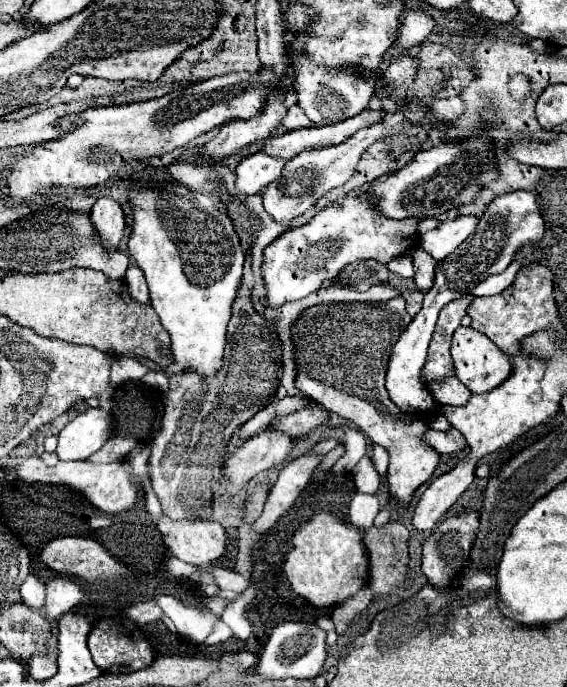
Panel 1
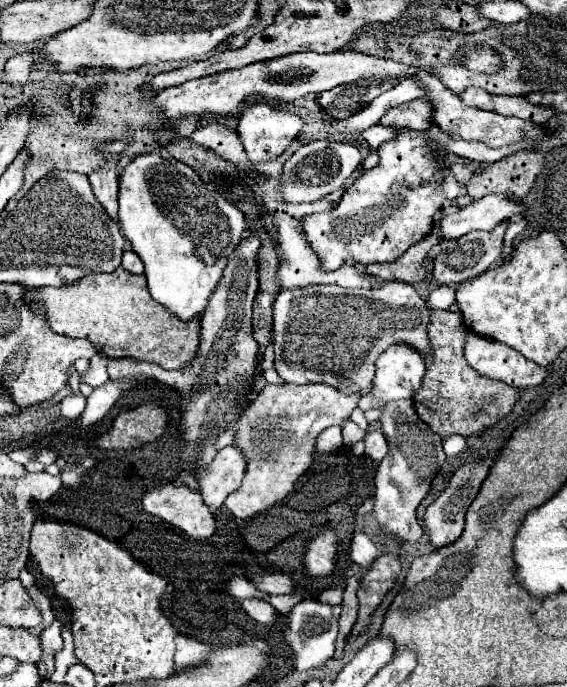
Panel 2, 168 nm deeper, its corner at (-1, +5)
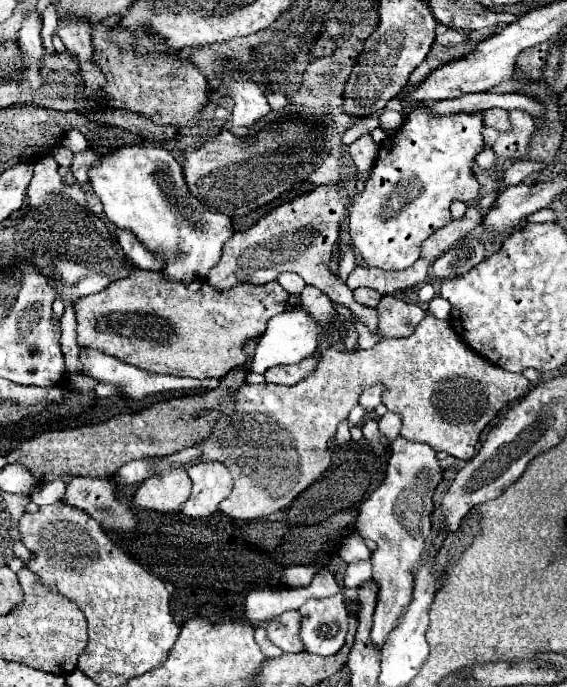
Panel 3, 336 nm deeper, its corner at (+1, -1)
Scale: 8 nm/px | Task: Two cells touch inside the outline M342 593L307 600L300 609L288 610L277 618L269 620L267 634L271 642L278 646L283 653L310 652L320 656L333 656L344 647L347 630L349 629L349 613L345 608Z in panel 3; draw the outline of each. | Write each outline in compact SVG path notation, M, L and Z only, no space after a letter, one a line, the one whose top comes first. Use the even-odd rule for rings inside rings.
M342 593L307 600L298 612L301 616L300 639L306 652L333 656L344 647L349 629L349 613Z
M288 610L277 618L269 620L267 634L271 642L283 653L299 653L305 651L300 639L301 616L297 610Z

